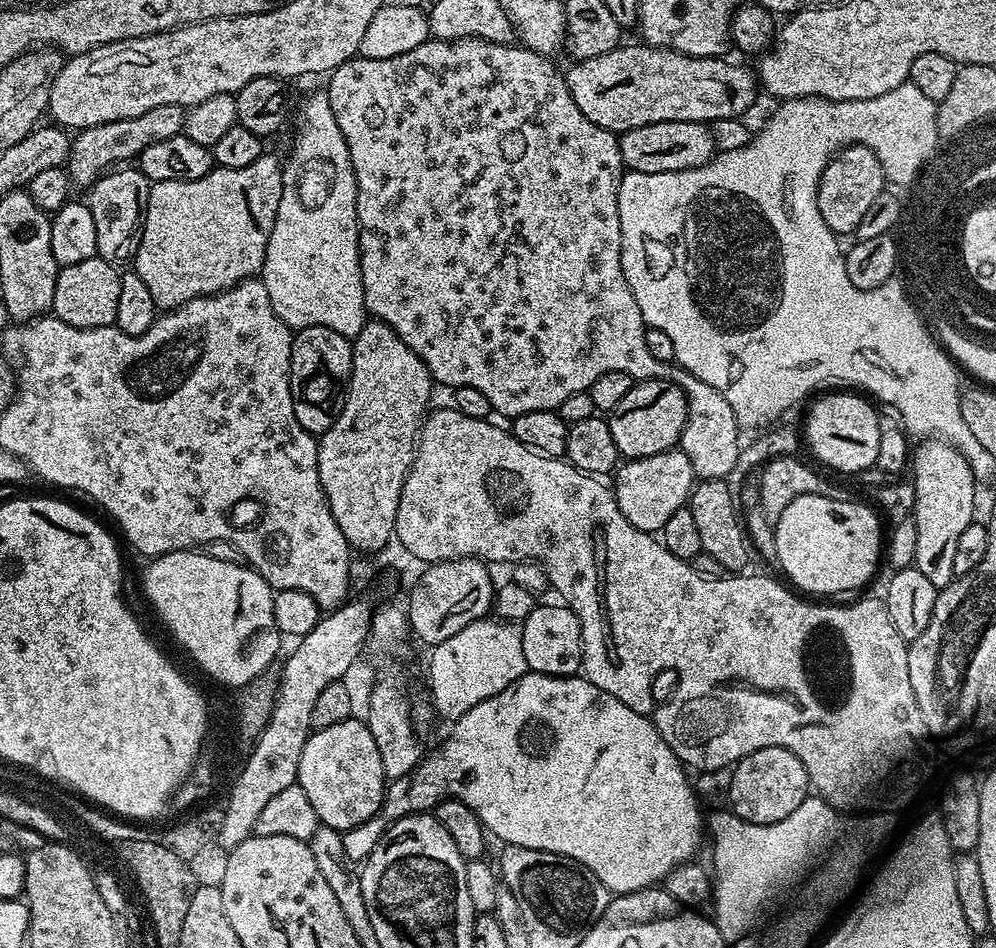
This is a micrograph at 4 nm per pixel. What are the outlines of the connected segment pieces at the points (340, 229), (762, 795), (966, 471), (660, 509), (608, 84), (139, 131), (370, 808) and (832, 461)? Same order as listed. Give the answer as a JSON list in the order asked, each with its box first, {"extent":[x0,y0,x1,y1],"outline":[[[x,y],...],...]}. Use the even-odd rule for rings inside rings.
[{"extent":[262,91,366,338],"outline":[[[327,91],[310,93],[300,112],[304,117],[300,120],[296,145],[283,165],[282,202],[278,202],[274,230],[266,246],[262,279],[270,306],[274,306],[274,314],[282,318],[286,327],[299,330],[310,326],[330,326],[330,330],[338,330],[338,334],[354,338],[366,322],[354,166],[350,162],[346,138],[342,138],[342,130],[338,130],[338,122],[334,122],[334,110],[330,110]]]},{"extent":[727,746,808,824],"outline":[[[766,746],[762,750],[754,750],[754,754],[746,754],[732,768],[727,807],[746,822],[769,824],[782,822],[786,814],[794,814],[808,795],[808,775],[797,756],[782,746]]]},{"extent":[910,438,978,590],"outline":[[[924,438],[910,456],[910,481],[916,497],[910,519],[918,530],[918,550],[914,565],[937,590],[954,579],[954,550],[958,534],[974,523],[978,481],[968,459],[944,440]]]},{"extent":[614,450,694,534],"outline":[[[679,450],[629,459],[615,469],[615,476],[614,491],[618,510],[626,514],[626,518],[635,528],[653,534],[659,533],[660,528],[666,526],[666,521],[669,520],[670,514],[674,514],[674,510],[687,505],[694,487],[690,460]]]},{"extent":[566,42,758,134],"outline":[[[624,42],[606,54],[598,54],[598,58],[577,60],[571,66],[573,67],[572,69],[567,69],[566,79],[568,81],[568,89],[570,90],[570,98],[574,98],[574,103],[578,105],[578,110],[582,110],[582,114],[586,114],[586,118],[590,118],[590,122],[594,122],[594,126],[602,126],[606,130],[617,134],[626,130],[634,130],[638,126],[653,124],[654,122],[681,120],[682,122],[694,122],[695,124],[708,124],[718,120],[734,120],[745,115],[743,112],[755,102],[756,92],[758,93],[758,80],[754,75],[753,69],[751,72],[750,69],[743,68],[740,64],[731,64],[728,58],[721,58],[719,56],[687,56],[669,48],[657,48],[643,42],[637,42],[637,44],[627,44],[627,42]]]},{"extent":[66,104,185,186],"outline":[[[176,104],[154,106],[154,110],[146,114],[138,114],[138,118],[122,118],[118,122],[106,122],[98,126],[79,129],[71,137],[72,149],[68,151],[66,165],[68,177],[76,186],[95,184],[117,162],[135,161],[140,152],[146,150],[146,146],[181,135],[184,131],[185,115],[185,109],[179,108]],[[115,160],[120,161],[115,162]]]},{"extent":[296,718,386,834],"outline":[[[353,718],[338,722],[338,726],[326,726],[313,731],[302,750],[302,762],[298,762],[296,775],[300,788],[310,798],[310,806],[314,806],[314,814],[326,828],[335,828],[343,834],[354,826],[366,822],[384,802],[386,777],[382,770],[382,757],[378,754],[378,745],[374,742],[374,734],[370,734],[367,723],[363,719]]]},{"extent":[808,390,878,472],"outline":[[[836,390],[820,398],[808,412],[808,444],[813,454],[840,472],[871,469],[878,458],[878,412],[867,404],[869,401],[863,395],[848,390]]]}]

